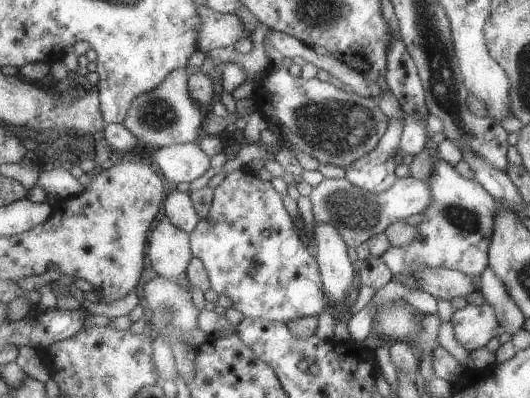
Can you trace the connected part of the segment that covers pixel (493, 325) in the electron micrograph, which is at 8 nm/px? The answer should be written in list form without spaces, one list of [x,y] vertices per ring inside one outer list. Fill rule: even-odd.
[[[486,301],[480,306],[468,304],[456,309],[451,322],[455,338],[469,352],[484,347],[492,337],[498,338],[505,332]]]

